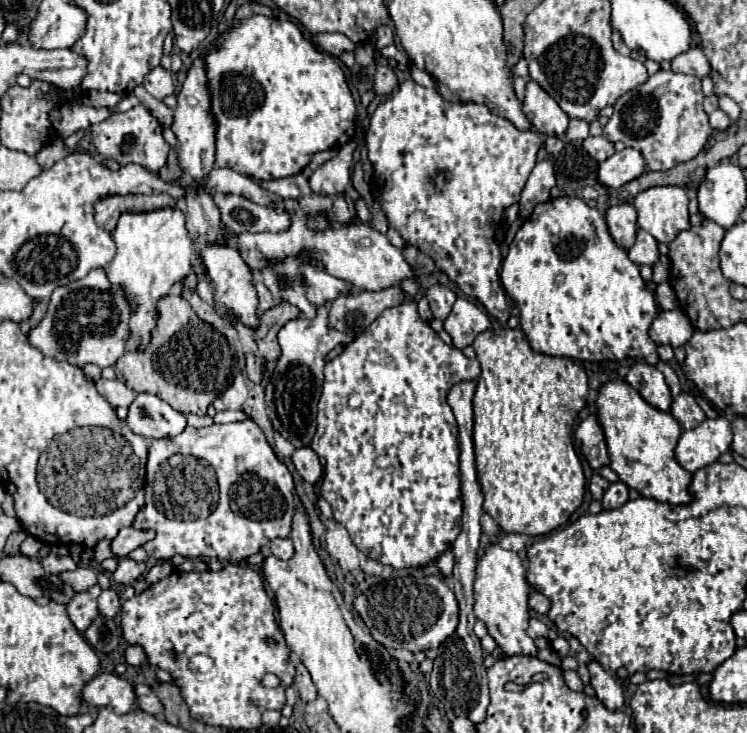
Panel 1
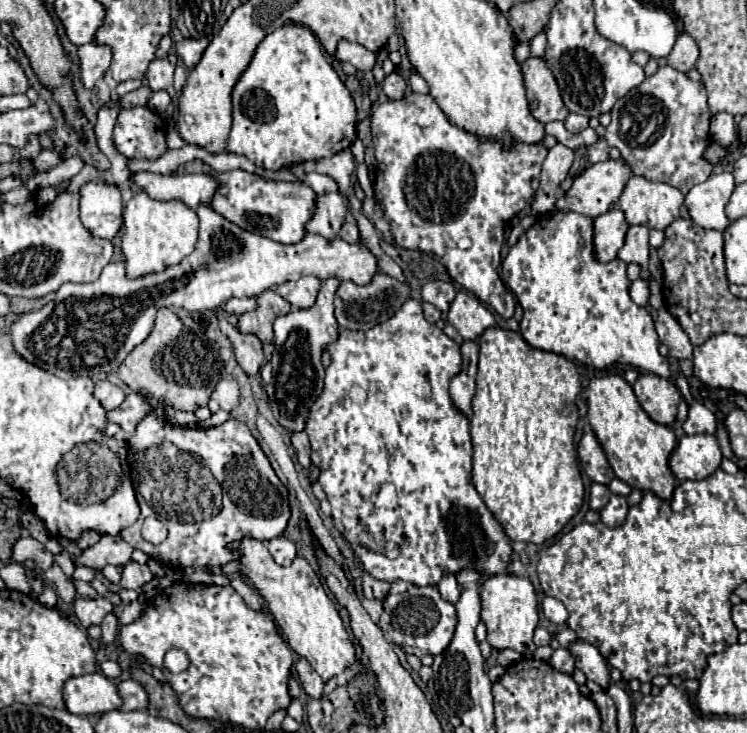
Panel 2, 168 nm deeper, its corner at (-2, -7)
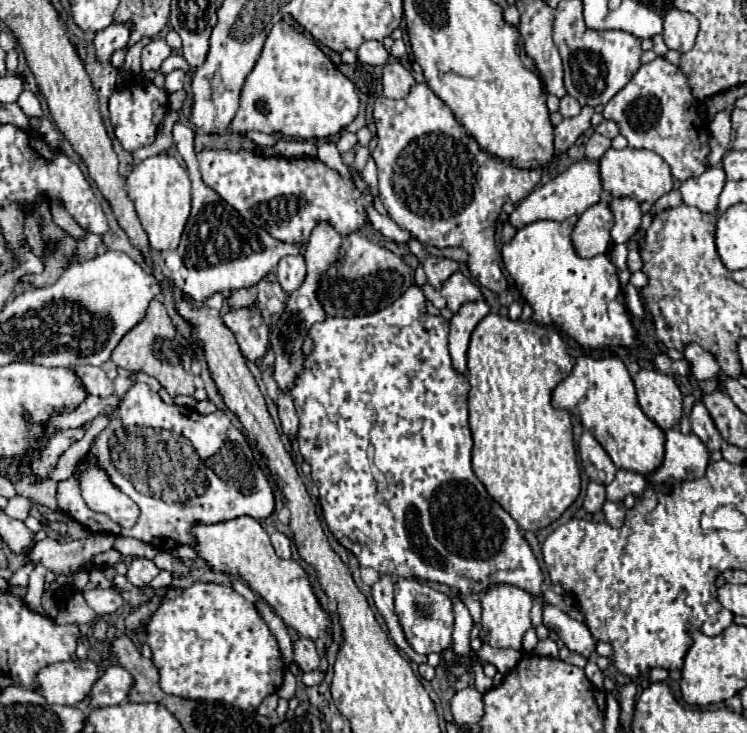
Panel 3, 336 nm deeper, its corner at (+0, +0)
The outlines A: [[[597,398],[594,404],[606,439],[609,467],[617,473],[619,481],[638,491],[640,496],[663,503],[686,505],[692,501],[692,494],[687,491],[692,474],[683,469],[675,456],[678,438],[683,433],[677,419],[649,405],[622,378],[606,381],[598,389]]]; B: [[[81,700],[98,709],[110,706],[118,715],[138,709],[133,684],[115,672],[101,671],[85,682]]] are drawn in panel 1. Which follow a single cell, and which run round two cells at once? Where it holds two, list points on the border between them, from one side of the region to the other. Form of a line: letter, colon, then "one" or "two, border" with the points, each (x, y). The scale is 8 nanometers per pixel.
A: one
B: one

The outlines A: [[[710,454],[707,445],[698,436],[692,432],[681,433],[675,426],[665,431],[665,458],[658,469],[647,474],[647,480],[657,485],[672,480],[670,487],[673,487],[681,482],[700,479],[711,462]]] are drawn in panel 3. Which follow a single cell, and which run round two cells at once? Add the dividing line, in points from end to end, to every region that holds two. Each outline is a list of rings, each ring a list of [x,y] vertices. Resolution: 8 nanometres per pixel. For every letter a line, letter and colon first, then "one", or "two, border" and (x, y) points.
A: one

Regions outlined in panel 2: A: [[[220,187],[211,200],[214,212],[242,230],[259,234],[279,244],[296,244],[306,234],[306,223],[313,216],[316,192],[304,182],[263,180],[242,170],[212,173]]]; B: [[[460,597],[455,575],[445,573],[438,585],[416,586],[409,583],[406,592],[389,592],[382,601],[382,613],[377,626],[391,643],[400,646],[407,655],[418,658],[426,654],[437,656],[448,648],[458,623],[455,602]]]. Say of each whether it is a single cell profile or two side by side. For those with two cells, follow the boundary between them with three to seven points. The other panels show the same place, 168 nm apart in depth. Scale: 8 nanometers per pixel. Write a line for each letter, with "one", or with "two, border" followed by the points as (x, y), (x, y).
A: one
B: two, border (437, 585), (439, 593), (454, 604)

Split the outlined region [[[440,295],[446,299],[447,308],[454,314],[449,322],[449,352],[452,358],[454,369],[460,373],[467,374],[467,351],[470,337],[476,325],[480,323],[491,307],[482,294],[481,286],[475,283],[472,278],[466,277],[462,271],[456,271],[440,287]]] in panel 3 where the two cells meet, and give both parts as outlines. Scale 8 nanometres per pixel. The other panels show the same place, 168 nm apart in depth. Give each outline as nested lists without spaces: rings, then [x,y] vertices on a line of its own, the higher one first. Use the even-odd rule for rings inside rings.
[[[456,271],[440,287],[440,295],[446,299],[447,308],[456,314],[463,303],[484,300],[481,286],[472,278],[466,277],[462,271]]]
[[[486,300],[463,303],[449,322],[449,352],[454,369],[467,374],[467,351],[470,337],[491,307]]]

